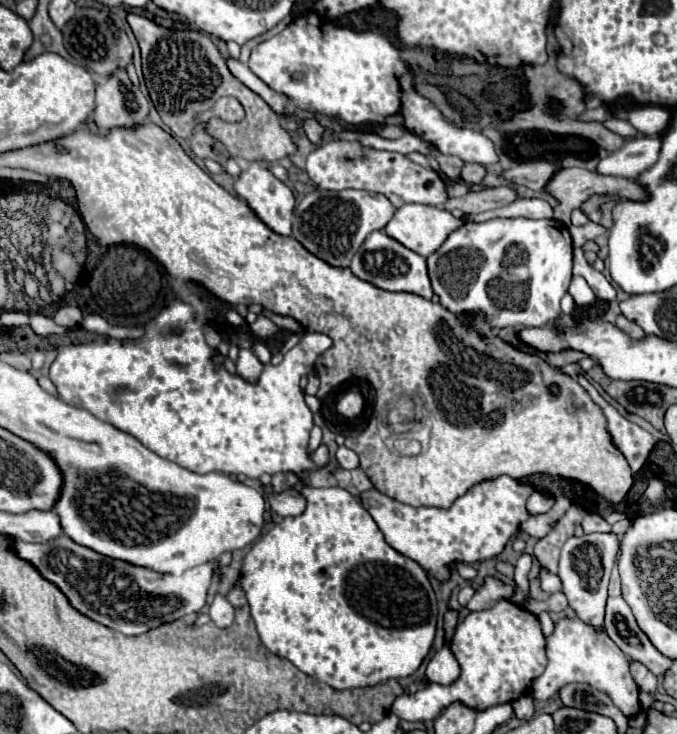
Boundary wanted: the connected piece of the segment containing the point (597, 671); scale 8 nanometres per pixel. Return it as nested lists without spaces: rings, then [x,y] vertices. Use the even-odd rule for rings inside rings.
[[[560,619],[554,633],[546,639],[546,657],[548,665],[544,673],[528,687],[528,695],[532,699],[546,701],[568,683],[588,683],[594,689],[604,691],[626,717],[636,717],[642,711],[638,687],[628,671],[630,659],[614,645],[612,639],[606,637],[606,633],[596,633],[594,627],[578,619]]]

